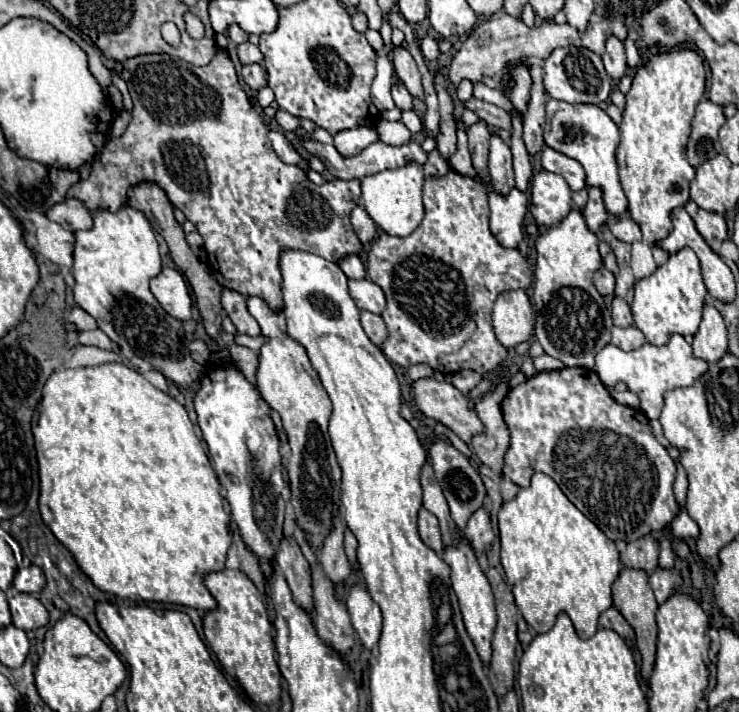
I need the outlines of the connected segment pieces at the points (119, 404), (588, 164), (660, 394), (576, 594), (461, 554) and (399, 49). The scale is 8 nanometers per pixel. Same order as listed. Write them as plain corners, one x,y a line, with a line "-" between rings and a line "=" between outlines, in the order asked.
100,364
86,368
62,368
54,372
44,384
42,402
32,420
32,432
36,440
36,456
40,456
40,514
44,524
52,530
52,534
72,552
80,570
94,582
102,592
114,594
118,598
128,598
132,602
168,602
180,604
188,608
196,608
200,612
216,610
218,604
214,596
204,586
204,576
210,572
224,570
226,552
232,544
230,536
230,516
224,508
224,498
220,494
220,484
216,474
208,462
208,456
194,434
194,426
188,418
188,412
182,404
178,404
172,396
152,386
140,372
128,368
126,364
=
550,98
546,104
546,122
548,124
544,130
544,142
550,148
578,160
584,166
586,184
602,188
606,210
610,214
626,212
626,196
622,192
616,166
616,148
620,142
620,132
618,126
612,122
612,118
594,104
568,104
=
674,334
670,338
670,342
666,346
660,346
660,348
646,342
638,350
624,352
622,348
618,348
614,344
606,344
598,352
596,366
594,366
594,372
598,374
598,378
602,380
604,386
614,386
616,382
624,382
628,386
628,390
640,398
642,412
652,420
660,416
664,394
668,390
692,386
706,370
708,370
708,364
704,360
694,358
692,346
678,334
=
534,472
532,478
530,478
530,486
528,486
528,488
520,488
518,494
516,494
510,502
504,502
504,504
502,504
502,508
500,508
500,512
498,512
498,528
500,528
500,542
502,542
500,560
502,560
502,566
504,566
506,578
508,578
510,586
514,588
516,606
518,606
518,610
522,612
524,620
530,624
530,628
534,628
534,632
538,632
538,634
548,632
548,630
554,626
554,620
556,620
558,612
566,612
566,614
570,616
570,620
572,620
572,624
574,624
578,636
582,636
582,638
594,636
594,632
598,630
598,616
600,616
606,608
612,606
612,590
610,590
610,586
612,586
612,582
618,578
618,572
620,572
620,568
622,568
620,556
618,556
618,550
616,550
614,542
608,540
608,538
604,536
604,532
602,532
592,520
588,520
588,518
566,498
566,494
558,488
558,484
556,484
550,476
546,476
544,472
=
462,538
462,548
450,548
450,552
444,552
442,558
452,570
452,588
460,600
460,610
464,616
466,630
478,650
480,660
484,662
484,666
488,666
492,660
492,636
496,628
496,610
494,610
494,596
492,596
490,582
480,570
476,554
472,552
472,548
466,544
464,538
=
396,46
392,62
394,62
394,70
396,70
398,78
404,82
408,92
414,98
424,100
424,90
422,90
422,84
420,84
420,72
418,72
418,66
416,66
414,58
410,56
410,52
404,46

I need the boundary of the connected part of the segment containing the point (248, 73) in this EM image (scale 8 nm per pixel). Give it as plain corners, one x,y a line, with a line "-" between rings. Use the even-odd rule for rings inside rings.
248,64
242,67
242,76
246,80
246,84
258,92
262,90
266,84
268,84
268,76
266,76
266,70
260,66
260,64

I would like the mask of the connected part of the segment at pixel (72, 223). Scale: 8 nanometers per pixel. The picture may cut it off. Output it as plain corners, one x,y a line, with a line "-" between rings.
66,198
64,202
54,204
46,210
46,218
52,222
58,222
64,230
88,230
92,224
92,214
86,210
86,206
80,200

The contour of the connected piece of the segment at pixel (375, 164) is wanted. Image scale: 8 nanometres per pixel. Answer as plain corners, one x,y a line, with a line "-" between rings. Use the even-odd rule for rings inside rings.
300,140
300,144
304,146
306,152
310,152
312,156
318,156
324,166
340,180
354,180
354,178
364,178
364,176
370,176
370,174
376,174
376,172
382,172
382,170
388,170
388,168
398,168
410,160
416,160
420,164
426,162
428,154
420,148
420,144
414,144
414,142
408,142
408,144
402,144
402,146
388,146
384,142
374,142
370,144
370,148
362,150
358,156
352,156
352,158
346,158
342,156
334,144
322,144
322,142
316,142
316,140

